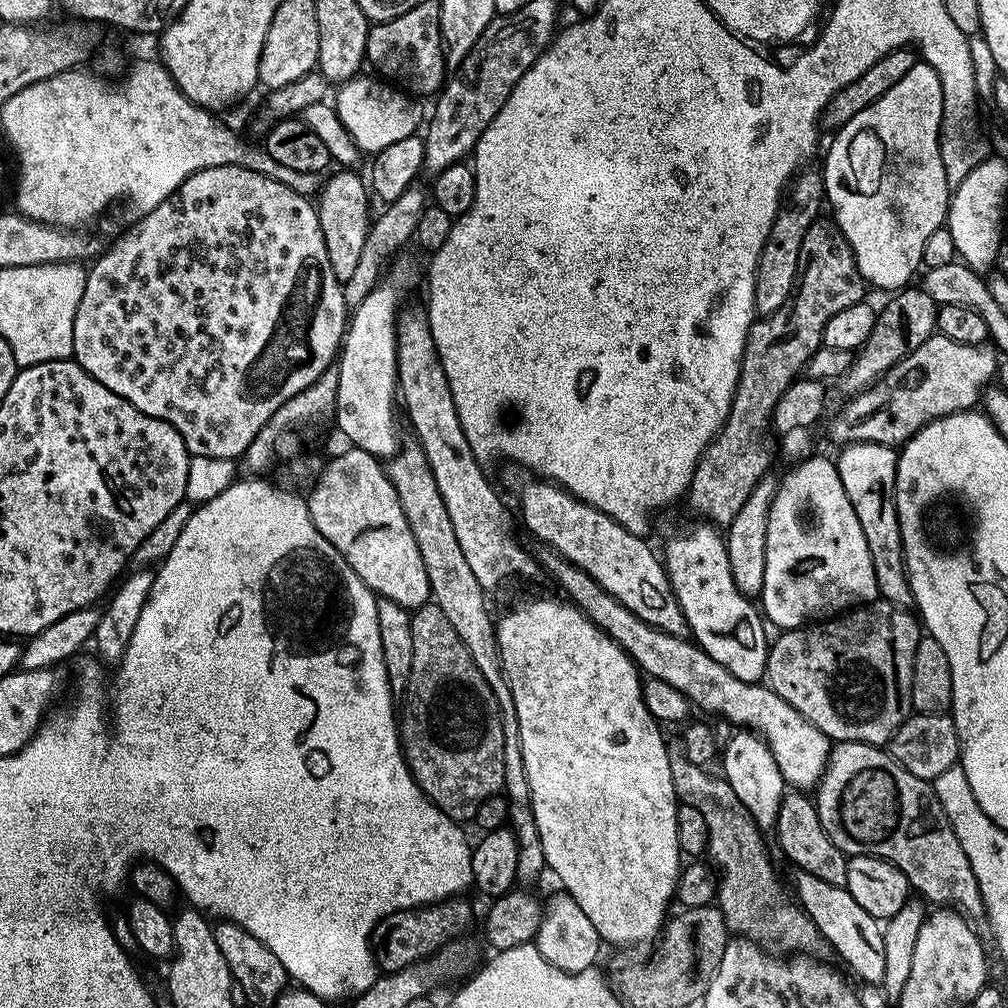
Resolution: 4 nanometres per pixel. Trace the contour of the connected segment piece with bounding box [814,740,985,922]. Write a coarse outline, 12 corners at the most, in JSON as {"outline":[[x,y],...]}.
{"outline":[[883,747],[829,751],[814,789],[845,856],[882,858],[929,905],[985,919],[931,783]]}

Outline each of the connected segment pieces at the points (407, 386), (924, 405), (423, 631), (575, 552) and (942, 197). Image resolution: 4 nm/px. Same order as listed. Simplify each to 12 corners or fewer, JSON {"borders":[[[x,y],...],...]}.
{"borders":[[[423,307],[396,318],[398,396],[458,546],[492,594],[541,575],[474,454]],[[933,334],[829,422],[840,446],[903,446],[975,409],[991,343]],[[435,602],[412,612],[398,716],[432,803],[503,789],[506,722]],[[551,480],[525,526],[652,627],[685,631],[644,536]],[[918,62],[822,167],[865,285],[921,271],[945,227],[944,95]]]}

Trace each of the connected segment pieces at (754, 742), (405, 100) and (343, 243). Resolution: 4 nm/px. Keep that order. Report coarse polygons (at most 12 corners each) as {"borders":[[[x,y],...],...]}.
{"borders":[[[733,731],[724,781],[761,830],[786,785],[764,737]],[[375,75],[334,92],[361,153],[417,135],[421,101]],[[336,170],[318,193],[326,258],[340,281],[362,258],[370,188]]]}

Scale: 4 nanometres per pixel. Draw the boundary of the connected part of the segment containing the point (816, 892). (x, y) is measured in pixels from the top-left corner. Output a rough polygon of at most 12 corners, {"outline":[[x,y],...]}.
{"outline":[[797,871],[795,903],[864,984],[886,974],[884,929],[847,888]]}

